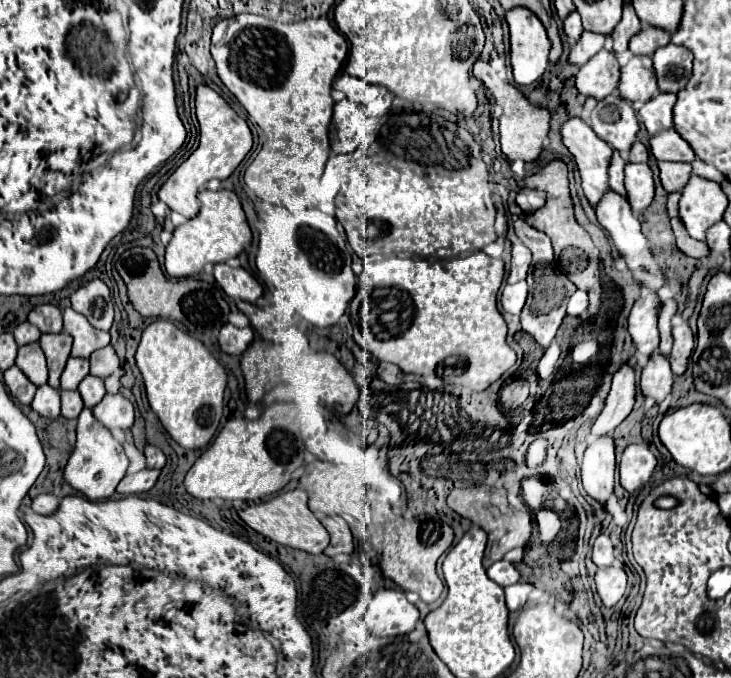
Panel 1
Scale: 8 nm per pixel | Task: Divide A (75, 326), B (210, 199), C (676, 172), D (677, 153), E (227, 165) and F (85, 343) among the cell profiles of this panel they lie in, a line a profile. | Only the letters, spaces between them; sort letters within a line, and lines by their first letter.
A F
B
C
D
E

